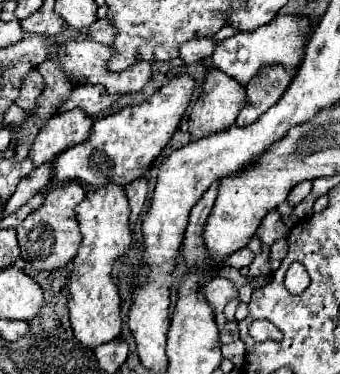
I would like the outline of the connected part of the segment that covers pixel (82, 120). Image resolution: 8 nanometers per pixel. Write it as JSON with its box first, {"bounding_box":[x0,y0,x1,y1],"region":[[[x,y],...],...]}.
{"bounding_box":[30,108,94,166],"region":[[[72,108],[68,112],[60,112],[52,116],[42,132],[36,136],[30,148],[30,160],[34,166],[42,166],[50,162],[58,152],[72,148],[74,144],[82,144],[92,134],[94,120],[80,108]]]}

